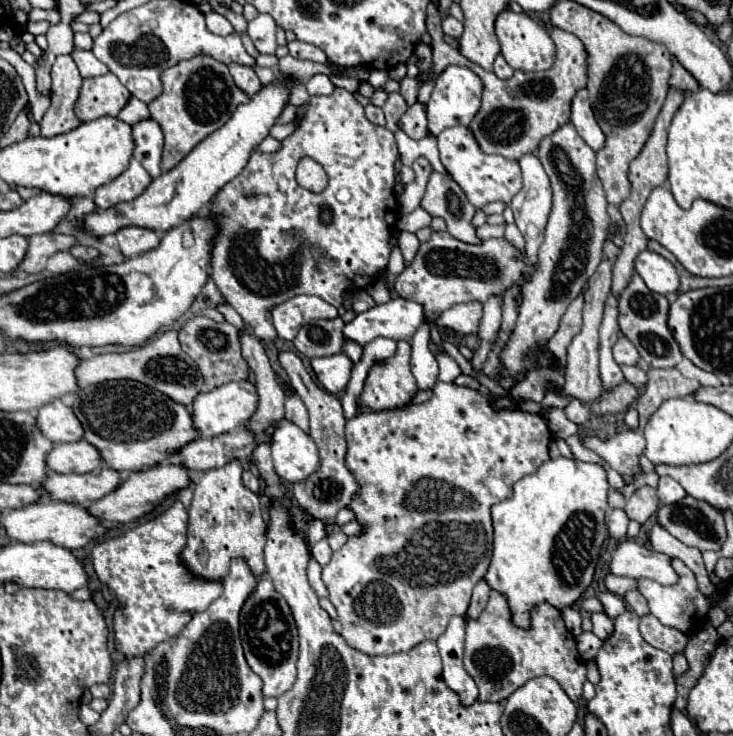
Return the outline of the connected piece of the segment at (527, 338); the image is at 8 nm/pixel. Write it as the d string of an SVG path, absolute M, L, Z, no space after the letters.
M572 122L560 126L550 138L538 146L538 158L552 182L554 204L544 230L544 242L538 250L538 272L522 286L522 304L512 342L504 350L504 362L512 370L520 370L520 354L536 350L536 344L548 342L560 326L560 318L574 298L582 294L586 280L596 272L604 238L608 236L610 218L606 212L606 196L596 176L596 154L578 136Z

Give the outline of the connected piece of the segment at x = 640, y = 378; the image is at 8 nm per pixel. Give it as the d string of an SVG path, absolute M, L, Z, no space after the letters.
M624 366L622 370L624 370L626 378L630 378L630 382L636 382L638 386L642 386L642 384L644 384L644 380L646 380L646 372L644 372L644 370L640 370L638 366Z

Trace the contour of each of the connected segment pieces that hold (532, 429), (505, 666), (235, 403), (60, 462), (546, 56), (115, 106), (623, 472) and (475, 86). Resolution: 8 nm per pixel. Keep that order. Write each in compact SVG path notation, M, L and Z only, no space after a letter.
M436 382L432 390L432 398L422 404L410 404L398 410L382 410L382 412L362 412L346 422L346 468L354 474L360 488L352 496L348 508L354 512L354 520L362 526L362 532L358 536L348 536L348 542L332 554L332 560L322 568L322 580L328 588L328 598L334 604L338 612L338 620L342 624L342 636L344 640L368 654L368 656L380 656L380 654L396 654L396 652L408 652L412 646L424 642L424 640L436 640L440 634L444 634L448 622L456 614L466 614L468 602L472 596L472 588L480 578L484 578L490 556L492 556L492 520L490 520L490 506L508 498L512 494L508 490L508 482L512 488L512 482L518 482L522 476L536 472L536 466L546 462L548 456L548 444L550 444L550 430L542 416L528 414L520 410L512 412L498 412L492 408L484 396L480 396L476 390L458 386L458 384L446 384Z
M492 590L488 604L484 612L472 620L468 618L466 624L466 640L464 640L464 668L472 676L472 680L478 686L478 702L504 702L512 692L516 692L520 686L524 686L528 680L536 676L550 676L554 678L562 690L568 694L572 702L578 702L582 698L582 684L586 682L586 662L580 658L576 650L576 640L570 634L570 630L564 626L562 612L546 602L538 604L530 612L530 628L520 628L512 622L512 612L508 608L508 600L502 592Z
M244 380L244 382L230 382L224 386L218 386L216 390L206 394L200 392L194 398L190 416L192 416L192 426L200 436L216 436L216 434L234 432L236 428L240 428L244 424L244 418L248 418L252 410L256 410L256 390L252 390L250 380Z
M84 440L56 444L46 456L48 470L60 474L68 474L68 472L84 474L84 472L92 472L100 464L102 464L100 454L96 454L96 448L88 446L88 442Z
M504 10L496 18L496 36L502 46L502 56L514 70L522 72L538 72L538 70L548 70L554 64L556 58L556 46L548 32L534 22L528 14L516 14L510 10Z
M112 72L98 78L86 78L76 102L76 116L82 122L116 116L128 104L130 96L132 94Z
M624 430L612 436L610 440L602 440L598 436L580 436L584 448L596 452L610 468L614 468L626 482L632 482L634 476L642 474L638 466L638 458L644 452L644 436L638 430Z
M448 66L436 80L430 102L428 102L428 128L434 136L438 136L442 130L458 126L458 124L470 124L476 112L480 110L480 96L482 96L482 80L478 74L474 74L468 66Z

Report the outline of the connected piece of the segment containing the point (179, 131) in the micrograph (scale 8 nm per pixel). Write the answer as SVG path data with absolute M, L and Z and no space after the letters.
M208 56L192 58L188 62L180 62L180 66L172 66L172 70L164 72L162 86L164 90L160 98L148 104L152 118L164 132L162 172L172 170L198 142L224 126L240 102L248 102L248 96L232 82L228 66Z

